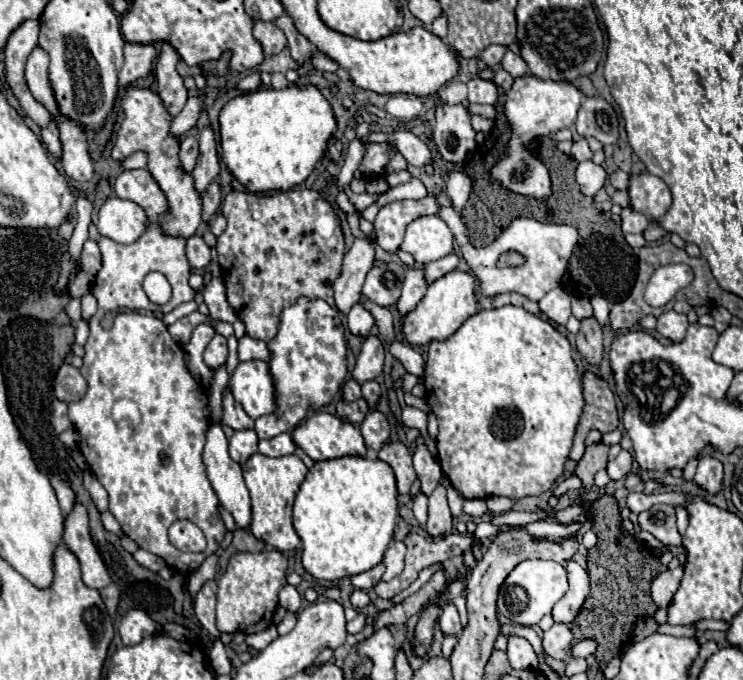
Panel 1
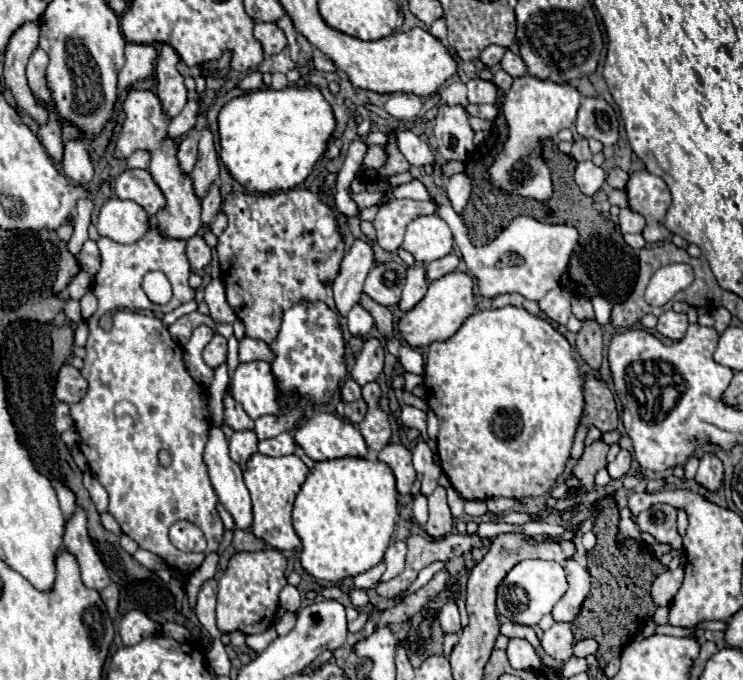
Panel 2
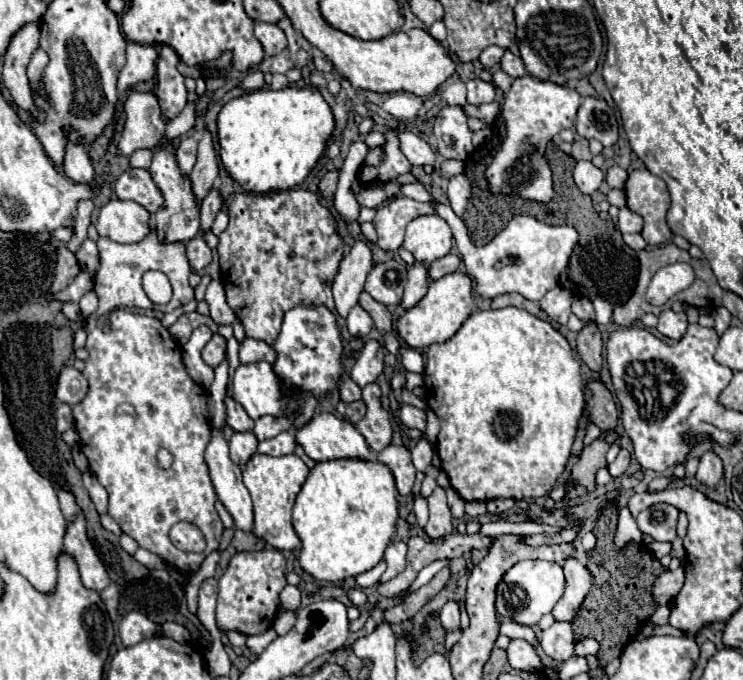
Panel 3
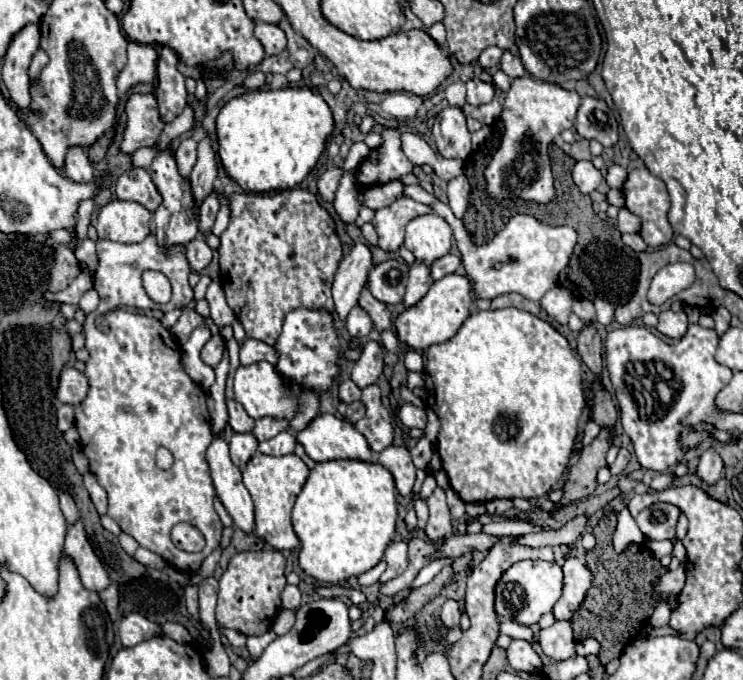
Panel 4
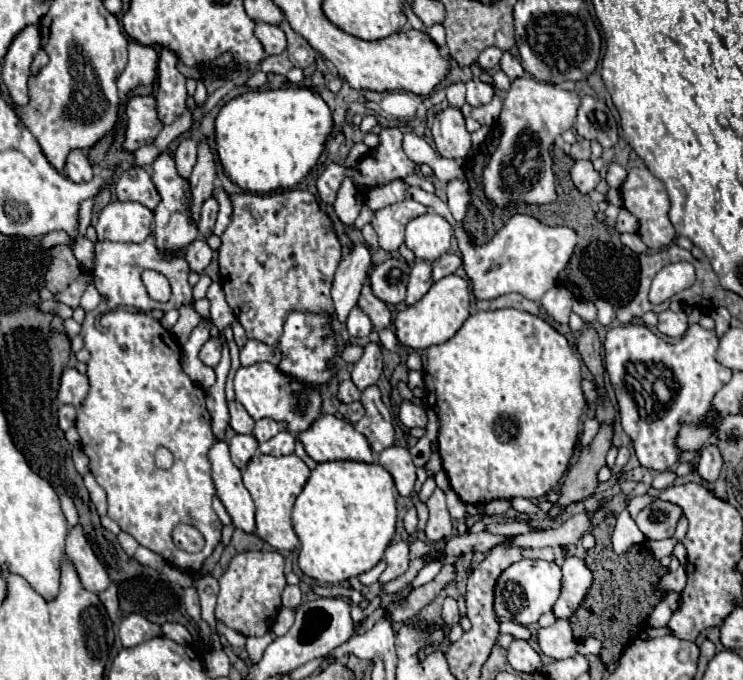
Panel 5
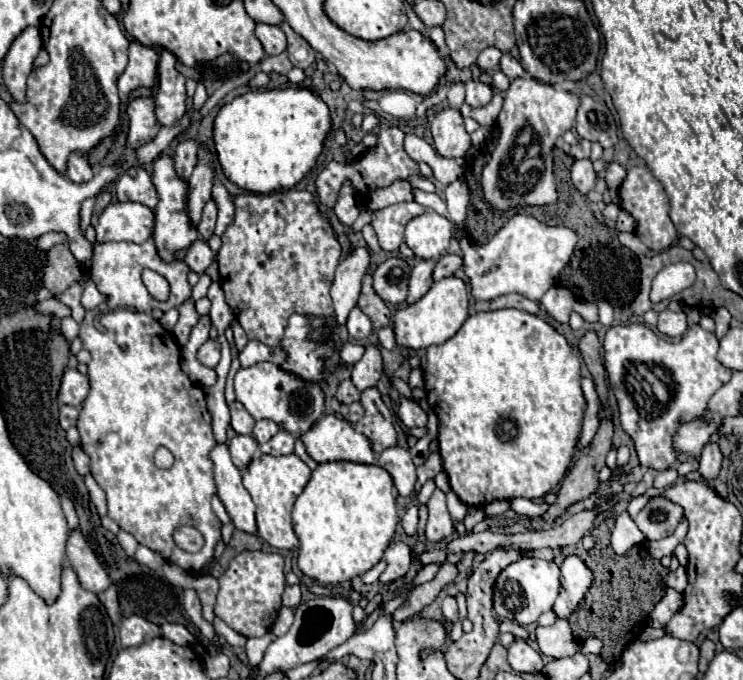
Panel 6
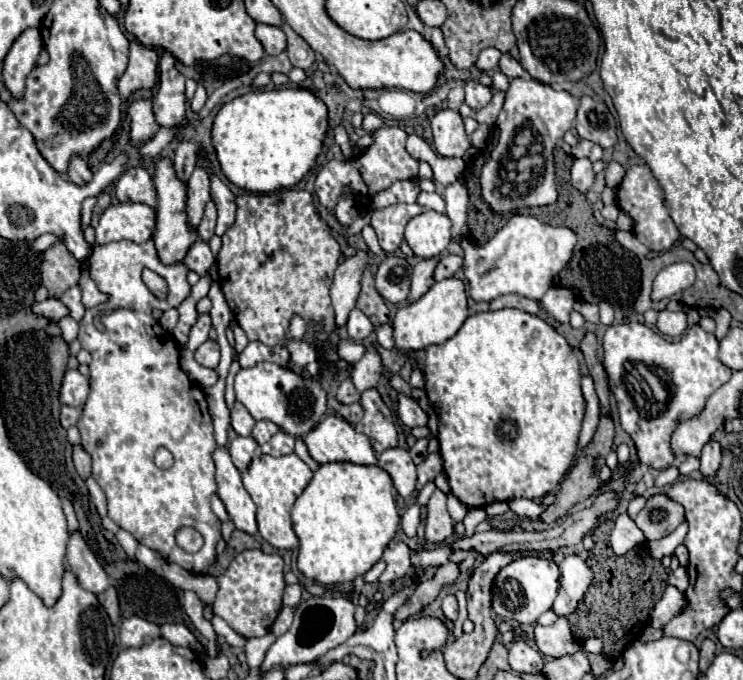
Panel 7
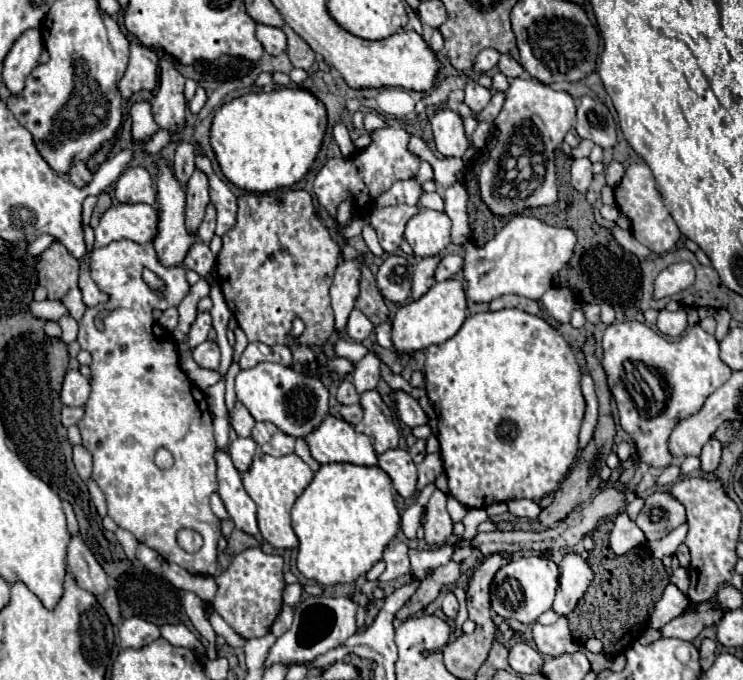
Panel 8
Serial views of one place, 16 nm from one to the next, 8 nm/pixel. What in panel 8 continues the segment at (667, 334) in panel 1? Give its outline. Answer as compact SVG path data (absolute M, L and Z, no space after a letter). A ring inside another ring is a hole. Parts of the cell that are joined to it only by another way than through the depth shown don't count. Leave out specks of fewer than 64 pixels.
M680 308L676 312L660 310L656 326L666 336L680 336L686 330L686 312L684 312L684 308Z

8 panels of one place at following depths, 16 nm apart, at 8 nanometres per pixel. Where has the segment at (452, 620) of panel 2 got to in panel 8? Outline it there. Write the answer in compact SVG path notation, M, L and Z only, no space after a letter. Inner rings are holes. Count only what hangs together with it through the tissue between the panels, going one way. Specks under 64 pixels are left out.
M446 594L446 596L444 596L442 610L444 610L444 614L446 614L450 620L456 618L456 614L458 614L458 600L456 600L454 594Z

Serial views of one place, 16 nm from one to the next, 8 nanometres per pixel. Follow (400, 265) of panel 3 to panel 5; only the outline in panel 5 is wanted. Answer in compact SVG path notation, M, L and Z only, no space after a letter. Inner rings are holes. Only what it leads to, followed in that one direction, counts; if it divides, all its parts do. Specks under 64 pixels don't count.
M390 258L370 272L370 288L374 296L386 304L404 302L410 266L404 260Z

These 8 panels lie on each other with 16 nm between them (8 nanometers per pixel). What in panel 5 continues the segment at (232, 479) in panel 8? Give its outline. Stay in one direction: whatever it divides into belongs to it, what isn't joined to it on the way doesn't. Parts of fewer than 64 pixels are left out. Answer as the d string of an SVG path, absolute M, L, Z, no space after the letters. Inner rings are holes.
M214 440L208 450L208 460L212 464L216 494L232 516L234 526L244 532L254 532L254 502L242 484L240 470L230 460L228 444L224 440Z

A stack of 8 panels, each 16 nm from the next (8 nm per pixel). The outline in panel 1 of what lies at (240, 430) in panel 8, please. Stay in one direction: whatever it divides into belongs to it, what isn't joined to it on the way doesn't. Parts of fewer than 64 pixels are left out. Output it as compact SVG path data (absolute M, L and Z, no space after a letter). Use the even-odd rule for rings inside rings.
M224 388L222 396L222 420L224 426L230 426L234 430L244 430L244 428L254 428L254 420L244 412L244 408L234 400L230 388Z

